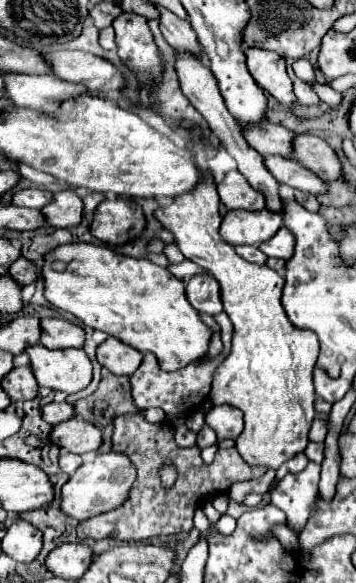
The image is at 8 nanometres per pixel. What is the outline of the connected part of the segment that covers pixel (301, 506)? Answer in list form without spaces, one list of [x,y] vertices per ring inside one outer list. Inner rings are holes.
[[[308,461],[302,473],[286,475],[270,495],[272,503],[286,513],[288,525],[294,533],[302,531],[302,527],[310,517],[310,507],[314,505],[314,499],[318,495],[318,483],[320,483],[320,465]]]

